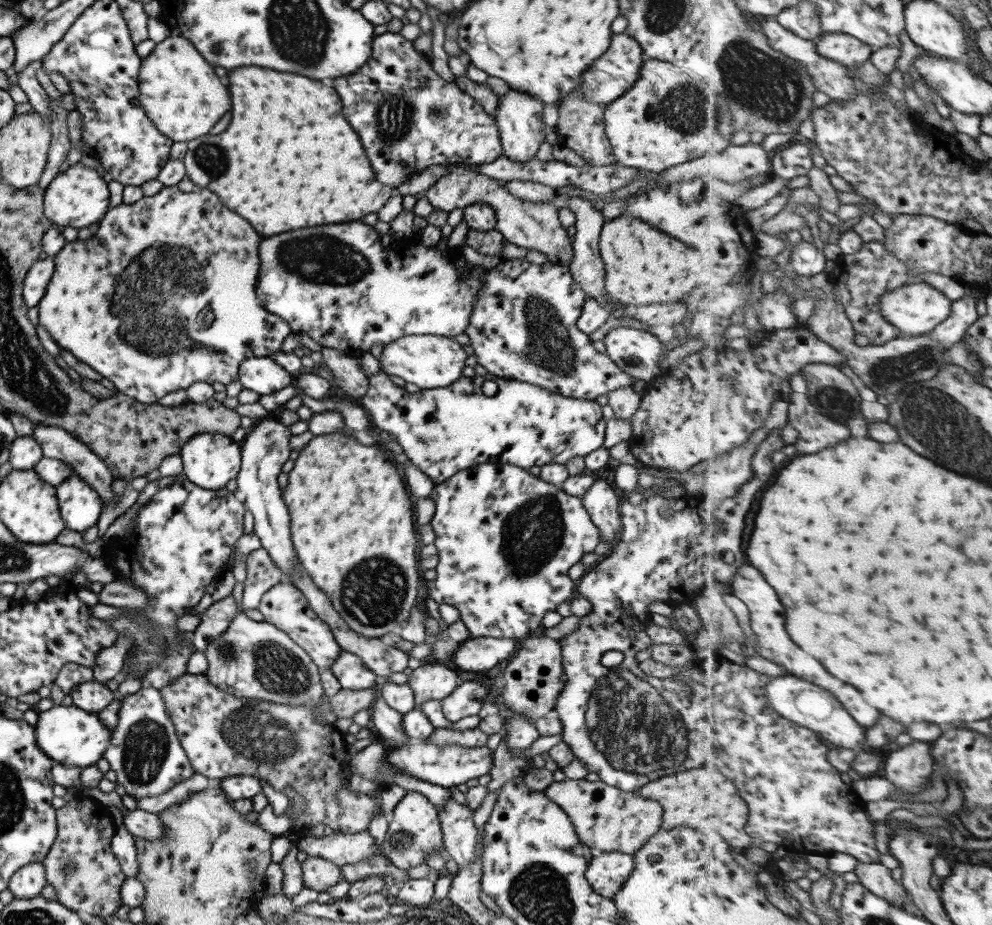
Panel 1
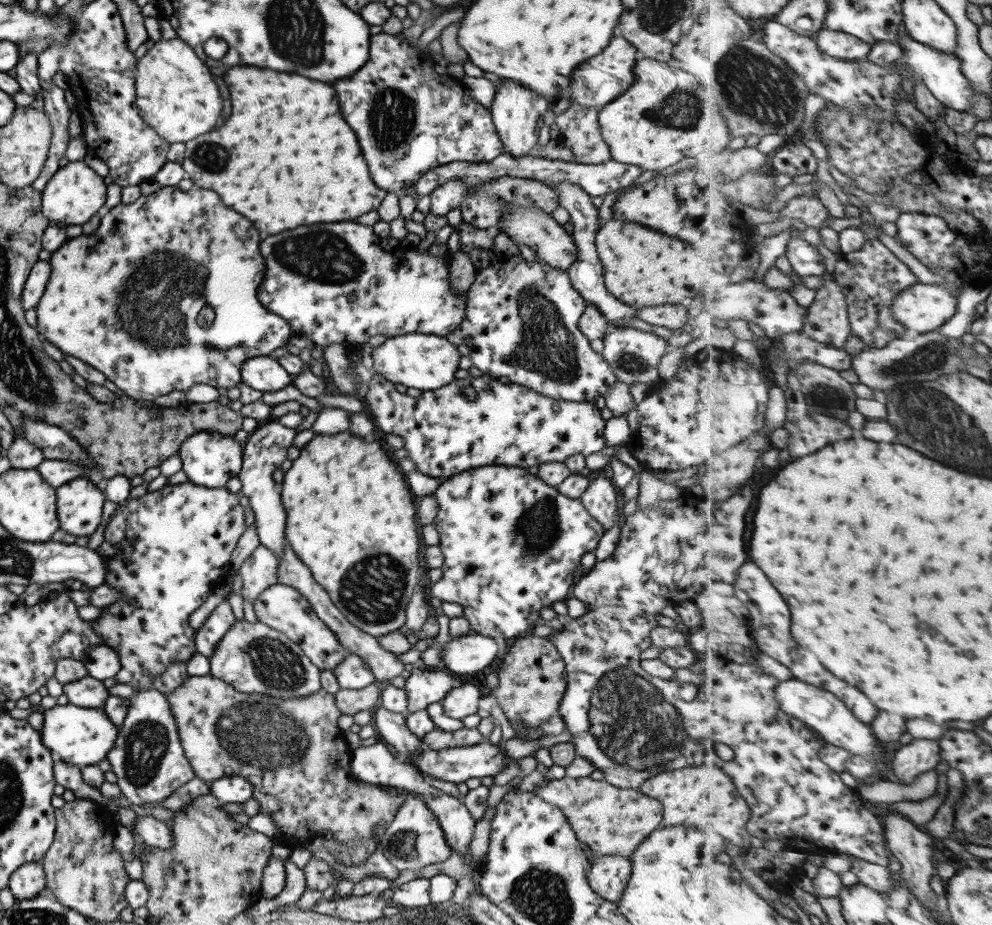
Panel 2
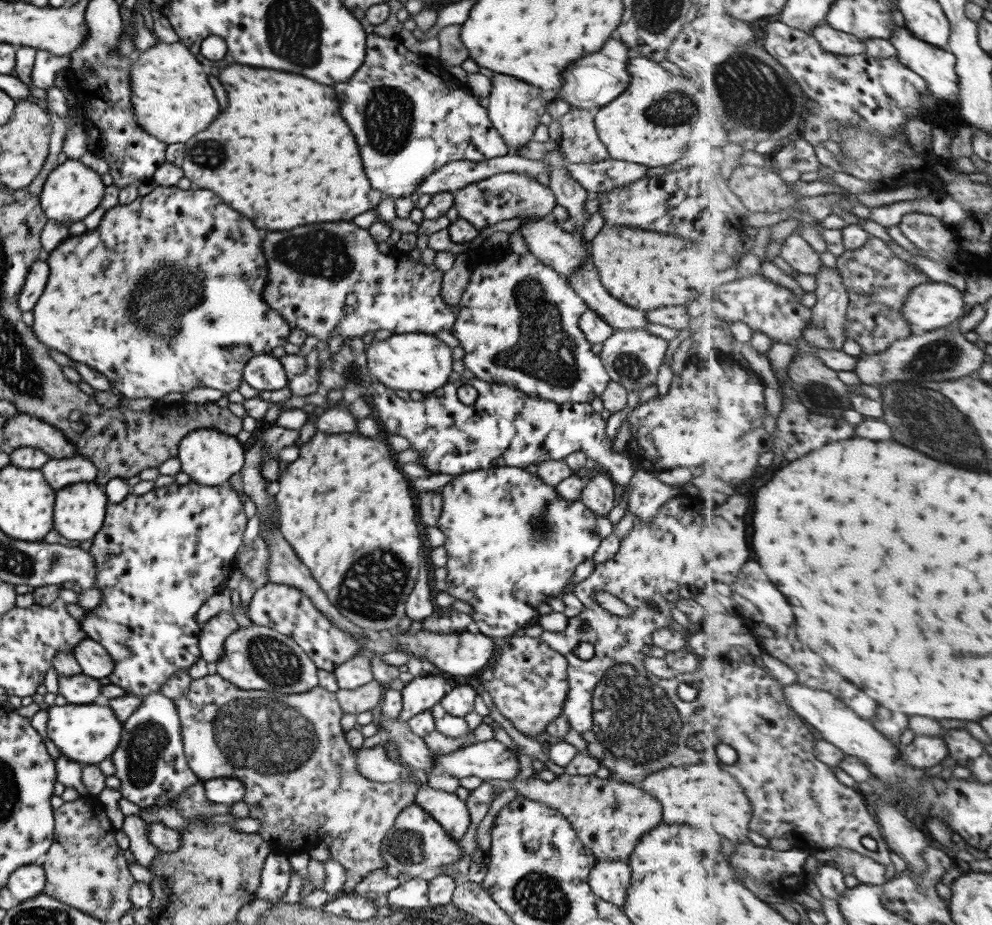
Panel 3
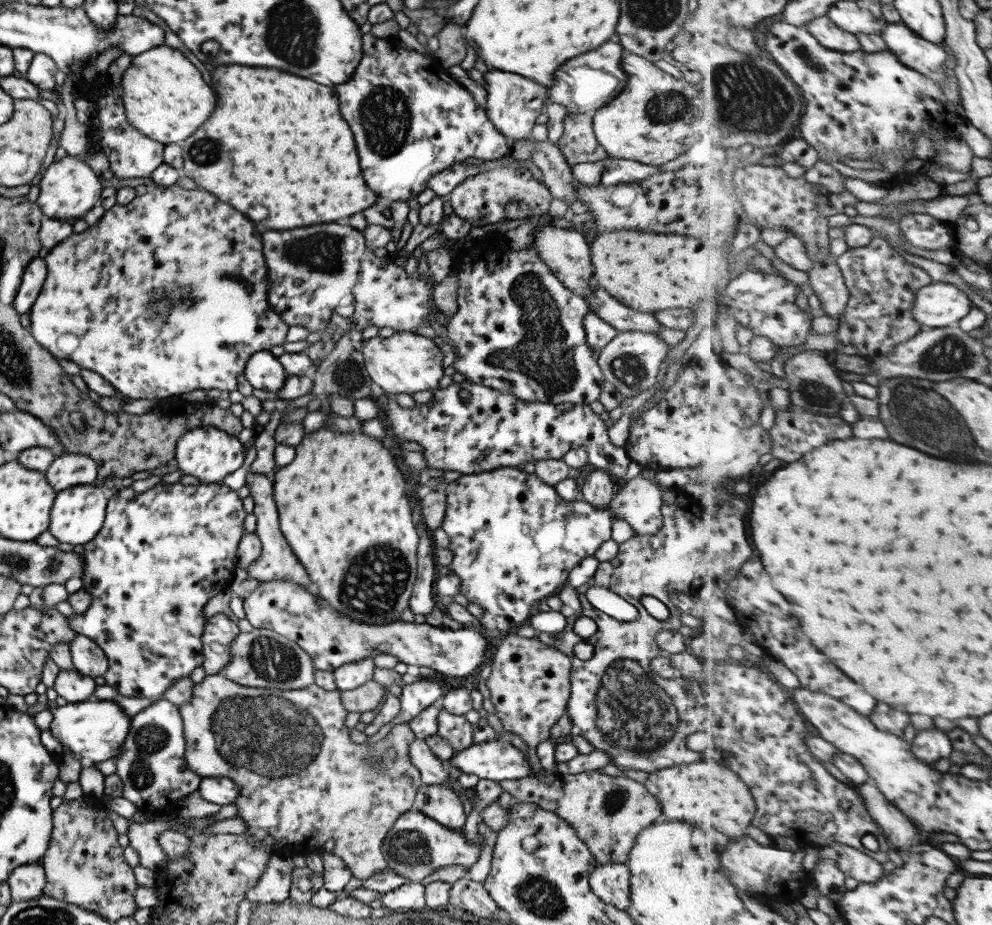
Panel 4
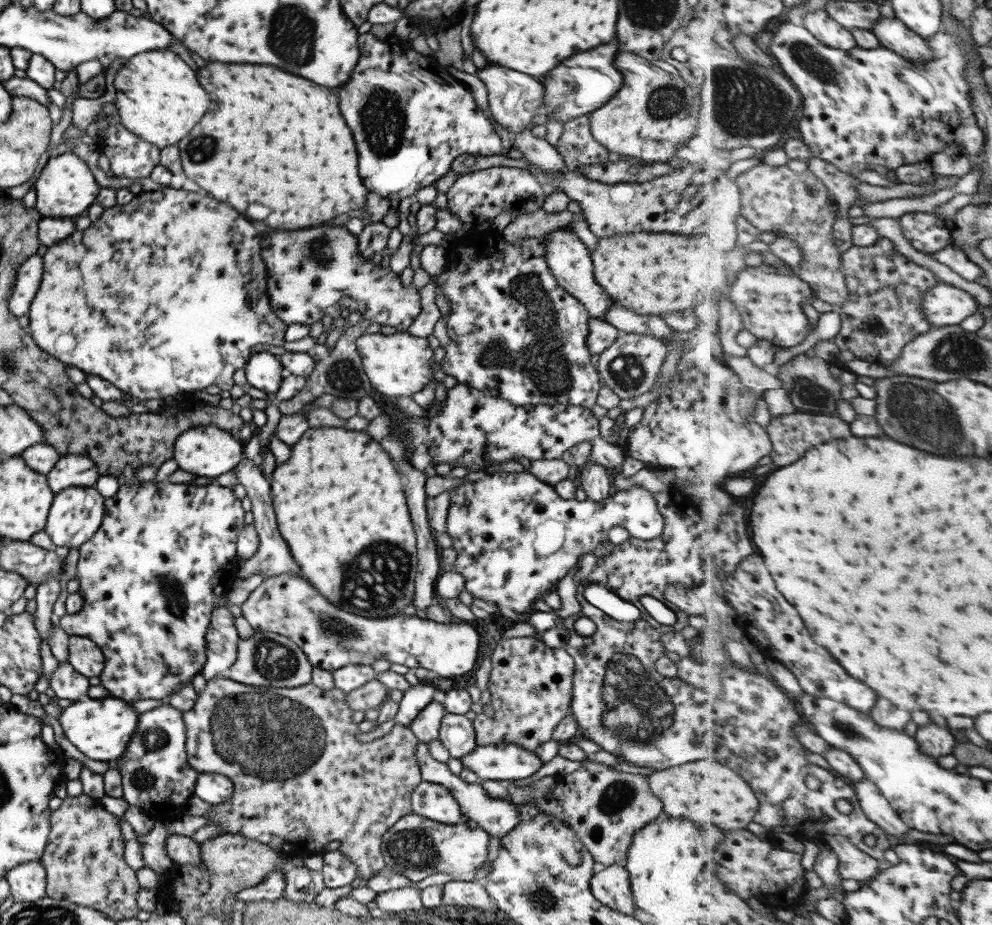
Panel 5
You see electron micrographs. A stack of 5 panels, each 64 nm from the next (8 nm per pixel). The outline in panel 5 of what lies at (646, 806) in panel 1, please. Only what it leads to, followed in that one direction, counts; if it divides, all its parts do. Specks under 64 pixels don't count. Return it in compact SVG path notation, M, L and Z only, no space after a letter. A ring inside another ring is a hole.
M538 635L497 639L497 644L490 655L491 670L487 681L490 692L490 705L493 716L478 713L472 720L474 741L479 746L498 744L499 742L515 744L528 751L547 742L552 737L553 729L562 718L570 712L572 697L572 674L574 662L563 648L549 648ZM583 761L575 771L564 774L562 782L559 782L561 786L542 800L539 794L534 794L527 787L529 785L518 786L509 780L505 788L510 794L509 802L521 805L533 800L539 811L563 822L573 830L593 861L607 867L623 864L633 834L662 812L662 804L651 794L646 777L620 772L609 765Z

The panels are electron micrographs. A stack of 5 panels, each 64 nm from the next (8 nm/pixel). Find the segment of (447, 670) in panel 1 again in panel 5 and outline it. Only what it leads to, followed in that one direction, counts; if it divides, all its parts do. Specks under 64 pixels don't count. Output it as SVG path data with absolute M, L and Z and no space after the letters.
M428 681L418 682L411 685L403 692L401 700L398 702L398 711L392 718L394 724L408 724L417 716L417 713L428 703L439 697Z

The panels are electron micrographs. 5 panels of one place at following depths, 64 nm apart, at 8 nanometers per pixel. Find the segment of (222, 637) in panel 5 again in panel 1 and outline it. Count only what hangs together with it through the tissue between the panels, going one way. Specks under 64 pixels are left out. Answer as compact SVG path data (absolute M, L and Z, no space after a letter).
M227 596L217 602L210 602L209 606L201 613L199 624L191 632L194 650L204 652L211 640L217 638L237 614L232 596Z

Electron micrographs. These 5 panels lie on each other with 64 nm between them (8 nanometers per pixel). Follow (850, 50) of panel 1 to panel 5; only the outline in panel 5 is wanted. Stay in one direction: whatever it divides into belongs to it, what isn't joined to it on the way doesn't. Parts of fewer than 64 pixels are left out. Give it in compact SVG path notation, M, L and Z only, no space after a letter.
M827 9L809 11L804 16L804 25L827 46L851 50L858 45L852 31L837 22Z

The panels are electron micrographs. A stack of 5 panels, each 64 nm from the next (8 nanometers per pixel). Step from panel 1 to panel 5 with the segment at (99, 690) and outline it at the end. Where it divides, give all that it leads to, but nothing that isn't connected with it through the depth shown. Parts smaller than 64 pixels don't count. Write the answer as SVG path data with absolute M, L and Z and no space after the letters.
M67 662L59 663L48 678L48 686L53 690L55 699L67 698L71 702L84 699L89 682L87 677L75 672Z

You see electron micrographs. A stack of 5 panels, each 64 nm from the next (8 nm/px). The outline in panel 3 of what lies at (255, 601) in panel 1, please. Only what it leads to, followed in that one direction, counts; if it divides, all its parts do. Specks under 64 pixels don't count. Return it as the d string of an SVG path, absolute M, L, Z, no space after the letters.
M259 536L255 537L251 544L244 551L239 551L235 557L236 568L254 582L255 588L261 588L269 583L266 577L268 550Z

